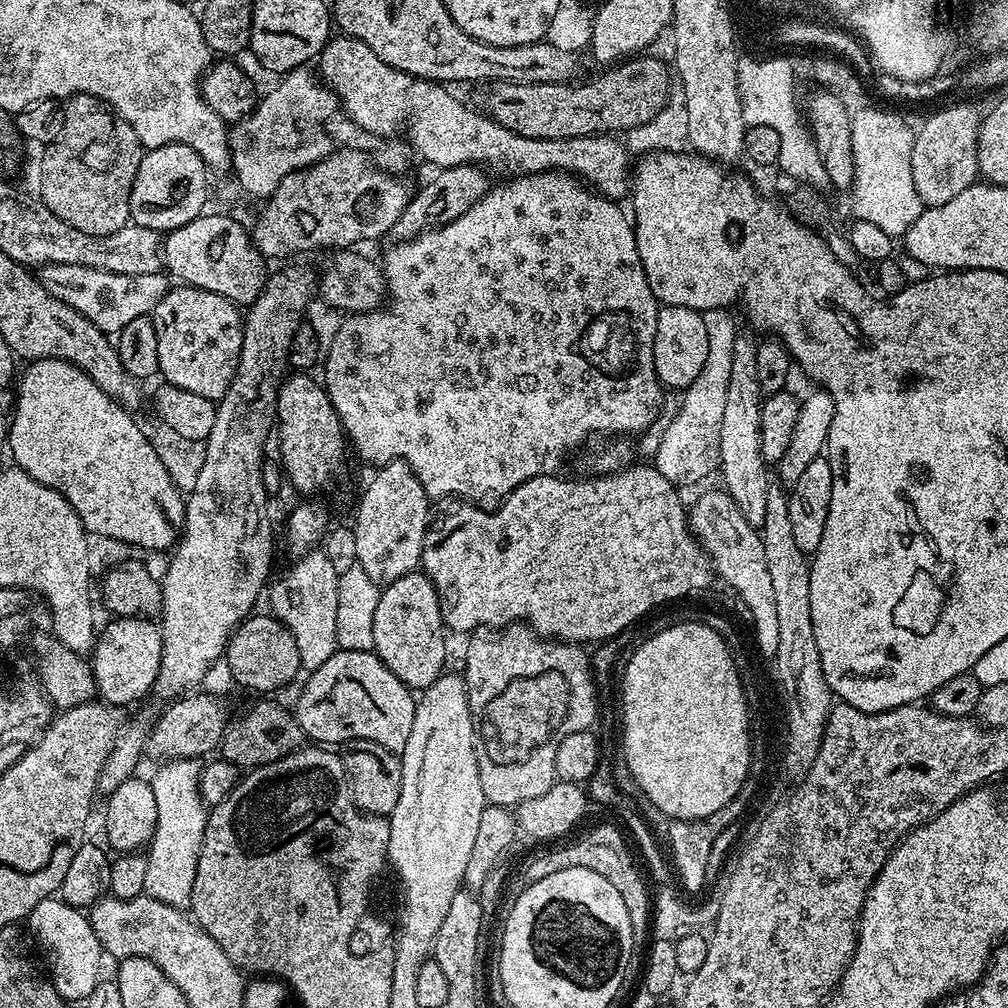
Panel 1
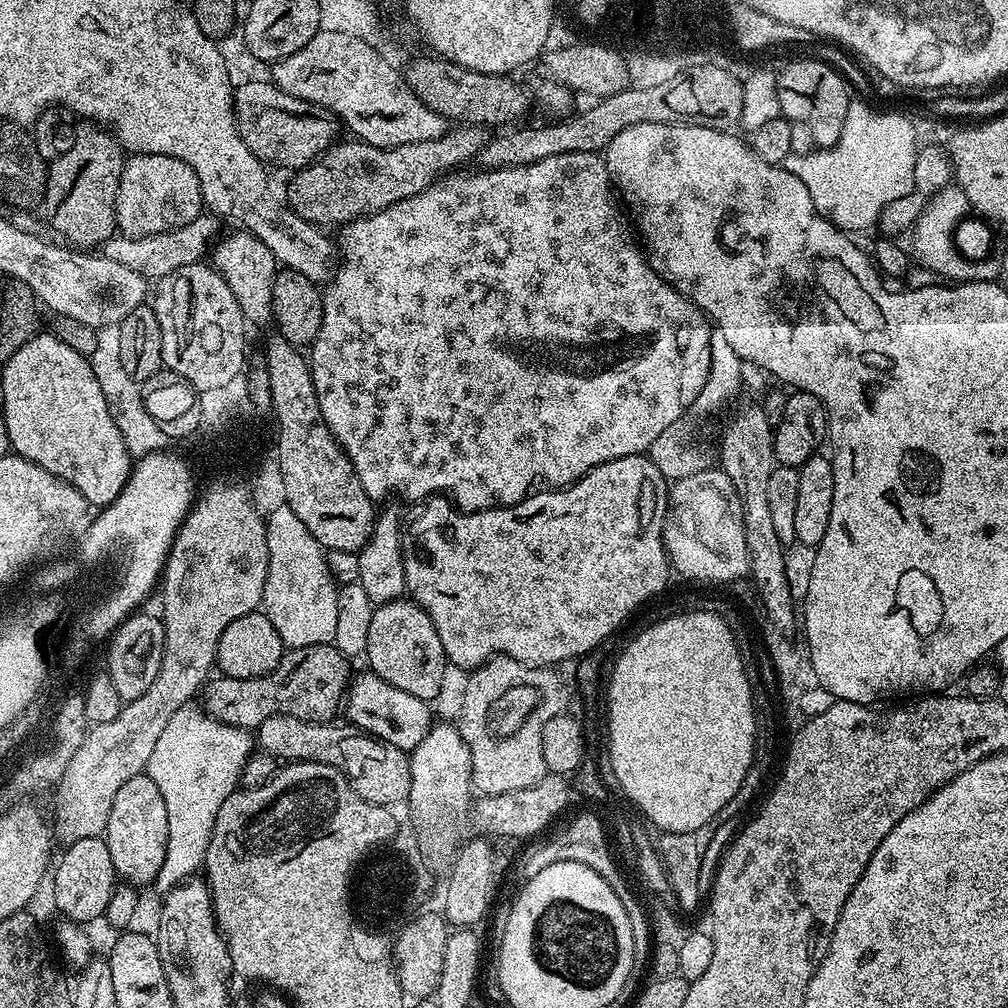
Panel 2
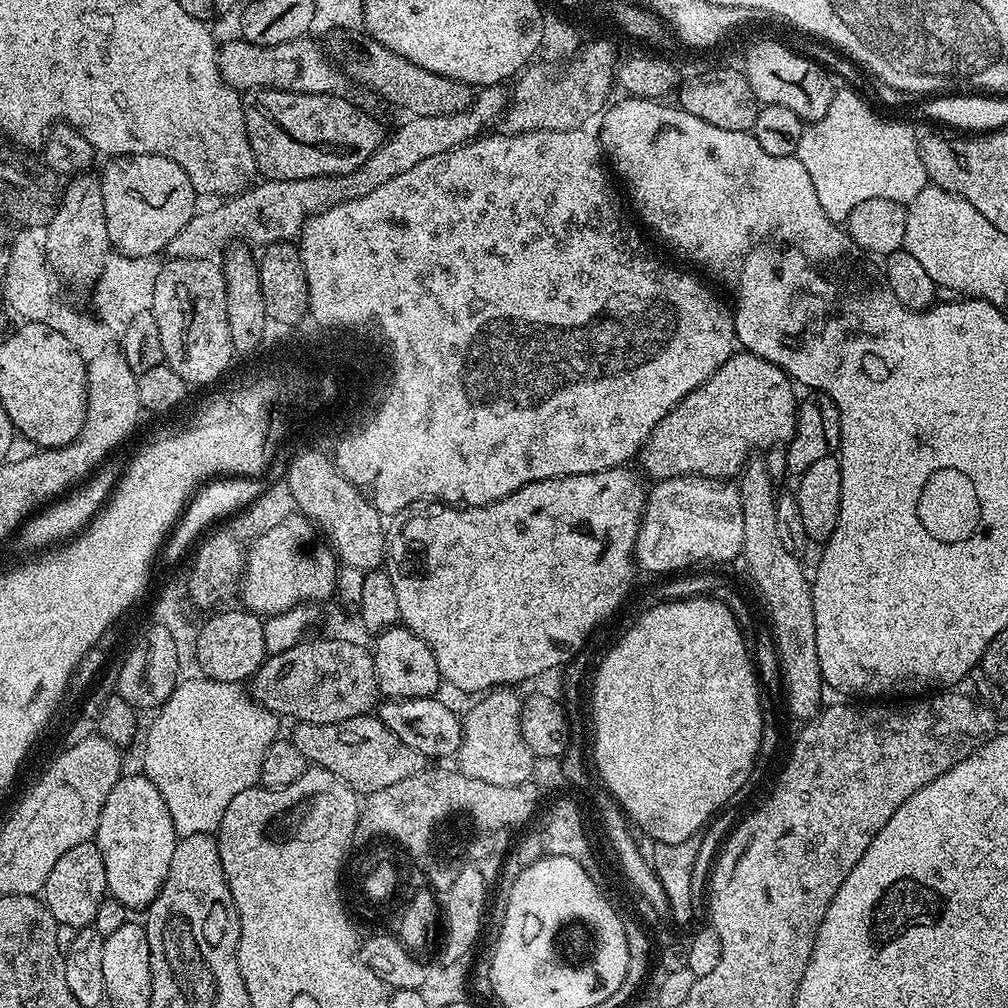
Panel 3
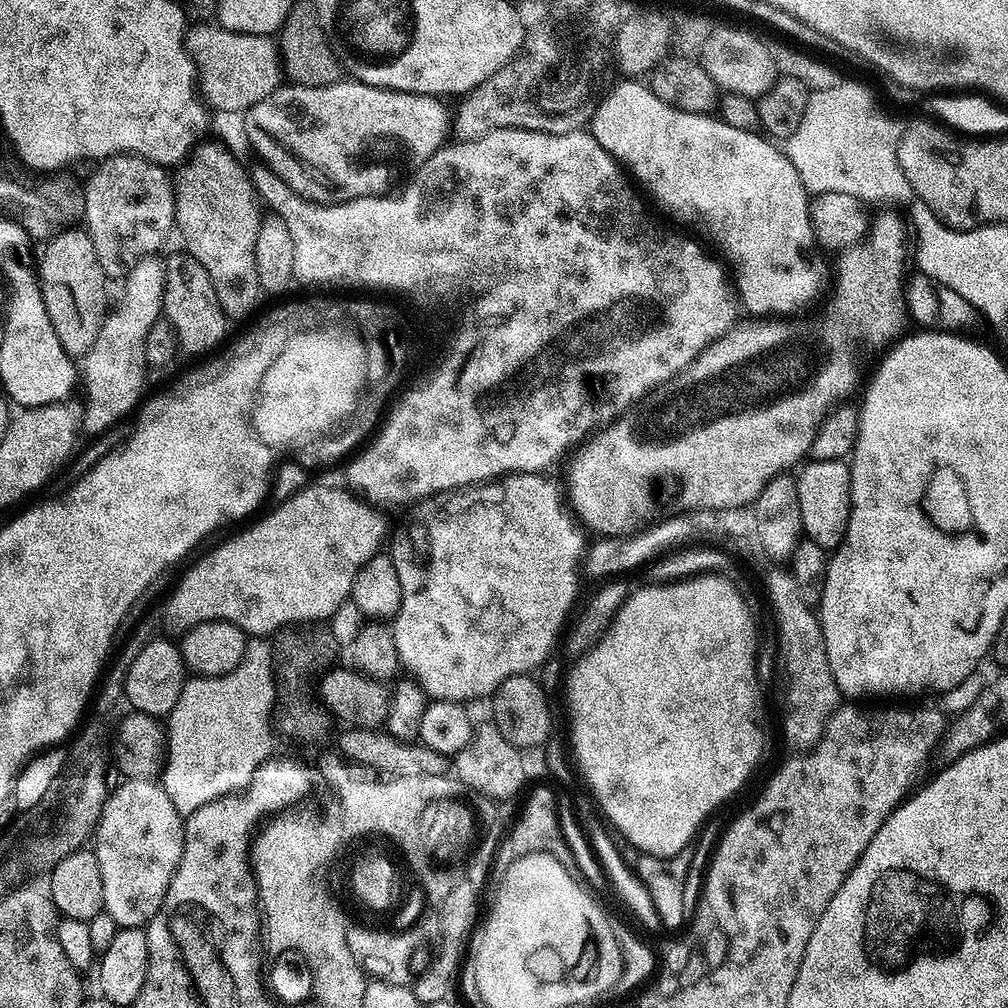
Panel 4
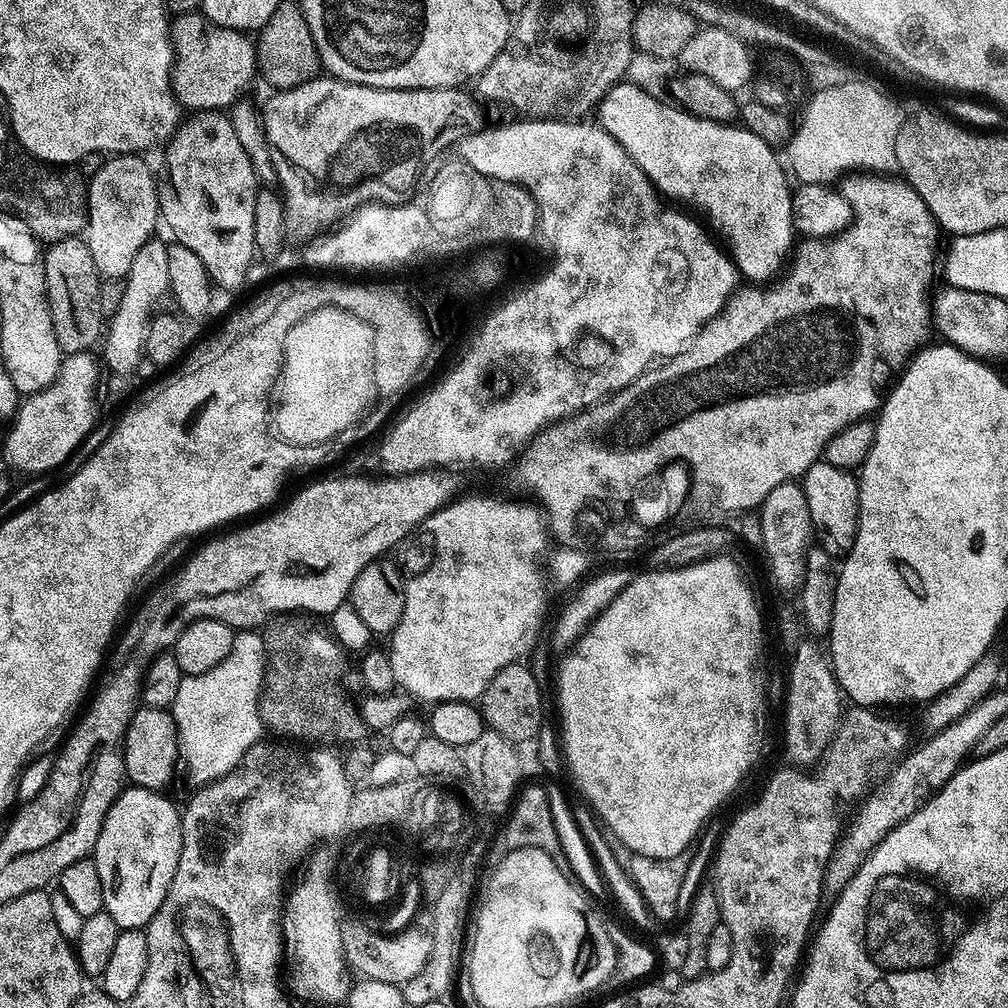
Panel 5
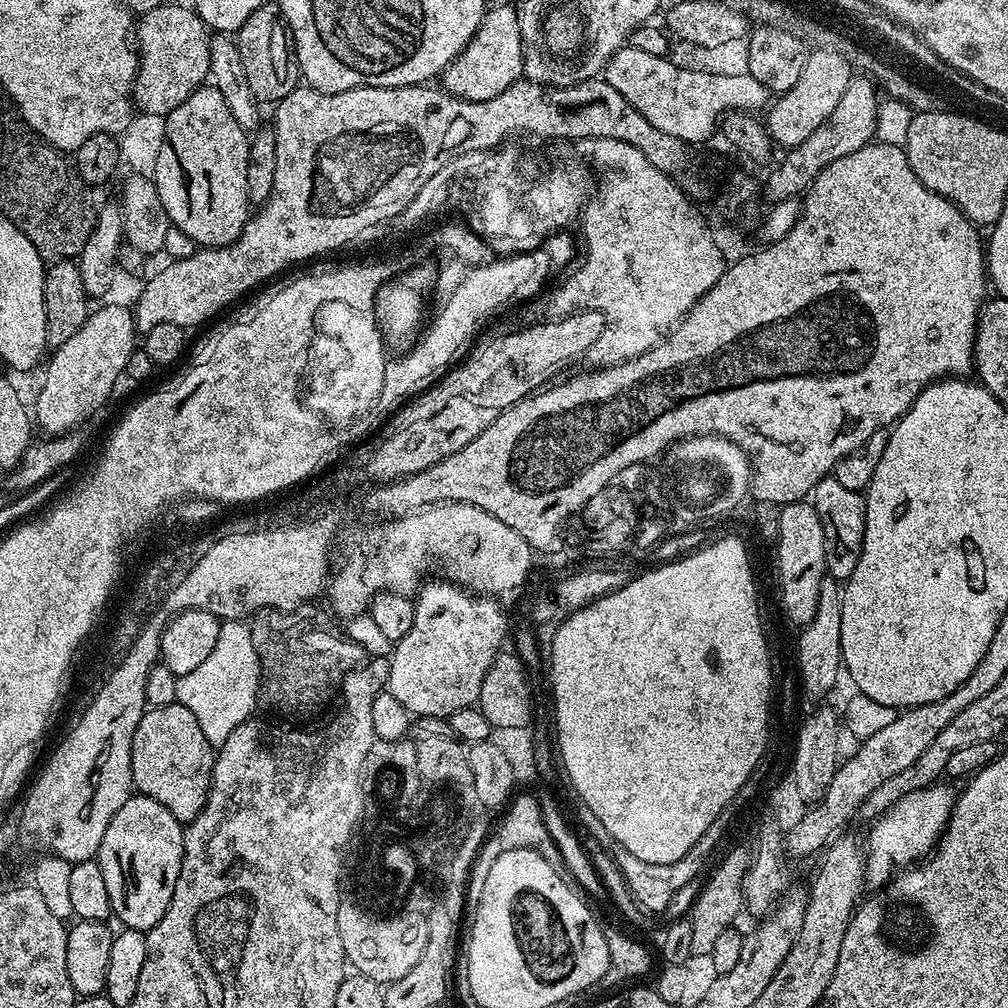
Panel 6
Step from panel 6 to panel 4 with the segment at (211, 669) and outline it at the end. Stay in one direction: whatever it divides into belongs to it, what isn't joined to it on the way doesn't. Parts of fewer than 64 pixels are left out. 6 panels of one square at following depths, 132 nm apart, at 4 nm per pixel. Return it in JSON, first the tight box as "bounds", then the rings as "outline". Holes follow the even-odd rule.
{"bounds":[162,672,274,817],"outline":[[[228,672],[224,676],[185,679],[182,694],[174,710],[166,717],[166,759],[162,765],[162,787],[181,817],[188,817],[191,812],[198,810],[198,806],[206,806],[206,802],[214,802],[243,790],[254,778],[254,772],[273,755],[274,718],[262,720],[260,702],[254,700],[254,686],[236,682],[240,680]]]}

